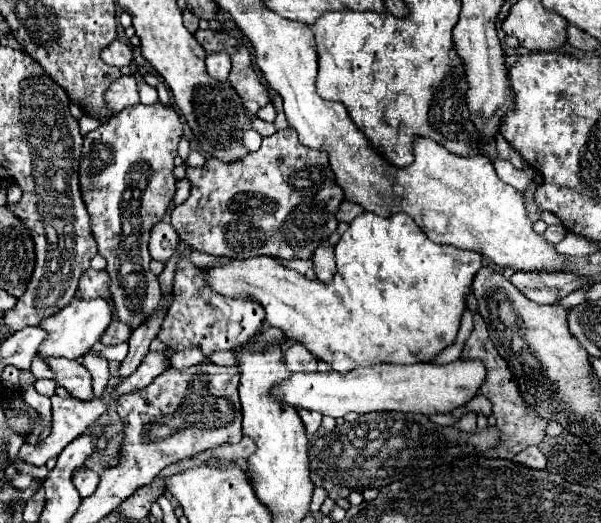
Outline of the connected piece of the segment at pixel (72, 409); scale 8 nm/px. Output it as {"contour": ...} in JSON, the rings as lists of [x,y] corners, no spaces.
{"contour":[[[51,396],[51,402],[53,402],[53,428],[51,428],[51,434],[41,440],[39,444],[31,446],[31,444],[23,444],[21,450],[19,450],[19,458],[21,461],[27,462],[27,464],[33,464],[33,466],[45,466],[45,462],[53,456],[59,456],[59,452],[73,440],[77,438],[77,434],[83,434],[89,426],[93,426],[97,422],[97,418],[101,414],[107,412],[109,408],[109,398],[107,396],[93,396],[91,400],[77,400],[77,398],[59,398],[59,396]]]}

